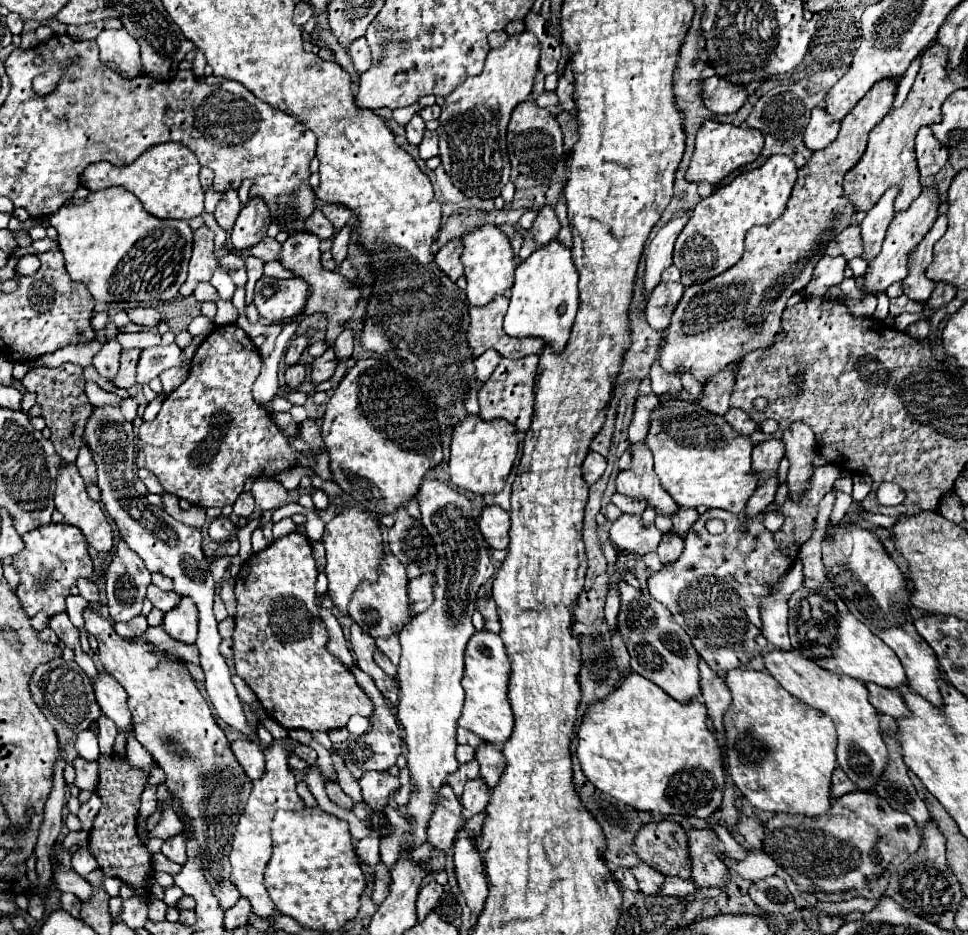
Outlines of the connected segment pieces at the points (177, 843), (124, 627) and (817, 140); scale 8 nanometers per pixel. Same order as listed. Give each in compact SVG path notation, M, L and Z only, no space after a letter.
M177 834L177 836L167 838L167 840L163 842L161 852L163 852L169 860L173 860L173 862L177 862L177 864L187 862L187 854L185 854L185 836L183 836L183 834Z
M139 614L139 616L135 616L135 618L127 620L127 622L115 622L113 628L115 628L115 632L119 636L131 638L131 636L137 636L139 632L145 632L147 630L147 620L145 620L143 614Z
M815 108L811 112L809 126L805 128L803 142L811 152L817 152L827 148L833 142L833 138L837 138L837 132L839 132L839 122L829 118L823 108Z

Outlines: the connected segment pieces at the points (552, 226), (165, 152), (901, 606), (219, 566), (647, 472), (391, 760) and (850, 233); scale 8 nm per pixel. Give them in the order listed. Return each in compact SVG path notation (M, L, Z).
M543 206L539 212L537 212L537 218L529 230L531 238L539 244L545 244L545 242L551 242L553 238L557 238L557 232L559 232L561 224L555 216L555 210L551 206Z
M167 142L167 144L157 144L157 146L149 148L147 152L141 154L139 160L135 160L129 166L115 166L115 164L109 164L109 162L97 162L97 164L87 166L81 174L81 186L87 186L93 192L109 188L109 186L123 186L129 192L133 192L141 200L145 210L151 212L153 216L175 218L175 220L191 220L191 218L195 218L203 212L203 190L201 190L201 184L199 184L199 170L201 170L201 164L189 148L185 148L183 144Z
M839 526L835 532L833 546L823 544L823 562L831 588L847 604L849 612L873 630L901 660L907 674L907 686L927 702L943 708L943 696L939 680L945 678L933 648L917 634L913 618L909 616L909 582L903 578L895 562L889 558L879 538L857 526Z
M223 556L223 558L217 558L217 560L209 560L209 568L213 578L223 578L227 564L231 564L229 556Z
M635 444L633 446L633 464L629 470L619 472L617 476L617 492L629 498L643 500L647 506L651 504L657 514L661 516L671 516L675 514L681 506L661 488L659 478L653 472L653 456L647 450L647 446Z
M353 666L351 672L353 672L357 684L363 686L365 694L367 694L367 696L371 698L371 702L375 704L375 712L373 712L373 716L369 718L369 720L371 720L371 728L369 728L365 734L361 734L361 736L349 736L345 742L341 742L341 744L337 746L337 748L343 752L343 758L345 758L347 766L349 766L349 770L351 770L351 774L353 774L355 778L359 778L359 776L361 776L363 772L367 772L367 770L389 770L389 768L395 764L397 756L401 754L401 744L403 744L403 742L401 742L401 736L399 736L397 720L395 720L391 708L385 704L383 694L379 694L375 682L373 682L365 672L361 672L357 666Z
M847 226L847 230L839 232L835 236L835 240L831 240L827 246L825 246L825 254L829 256L837 256L837 254L843 254L847 260L855 258L855 256L861 256L863 254L863 244L861 244L861 230L859 226Z

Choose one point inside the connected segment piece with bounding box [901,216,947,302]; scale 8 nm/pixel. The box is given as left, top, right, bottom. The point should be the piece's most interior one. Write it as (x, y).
(917, 286)

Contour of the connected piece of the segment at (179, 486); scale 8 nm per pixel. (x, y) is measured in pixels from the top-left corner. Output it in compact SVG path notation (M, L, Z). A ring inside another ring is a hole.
M217 326L197 348L187 380L171 392L153 422L143 422L139 426L139 444L141 452L135 460L135 468L147 468L153 472L163 486L165 492L189 500L201 508L223 508L225 504L233 504L241 494L245 482L249 478L275 478L281 472L287 472L309 460L313 456L297 452L291 446L291 438L275 424L273 416L255 402L253 398L253 382L261 372L263 360L253 344L253 340L237 326Z

